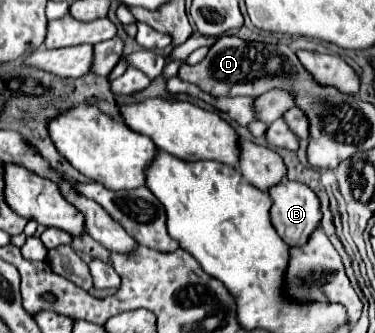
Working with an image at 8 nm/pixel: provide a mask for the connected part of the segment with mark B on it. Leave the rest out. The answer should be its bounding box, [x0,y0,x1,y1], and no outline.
[269,180,321,246]

